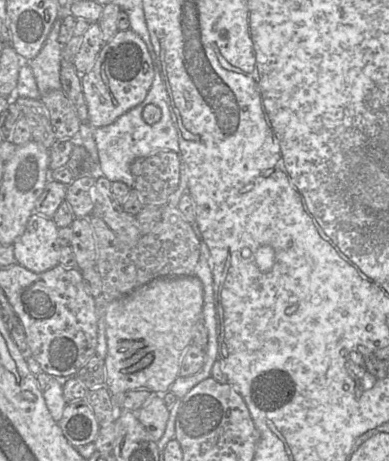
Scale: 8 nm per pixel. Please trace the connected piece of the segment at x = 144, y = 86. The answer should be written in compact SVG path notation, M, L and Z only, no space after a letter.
M132 29L119 30L105 42L91 70L81 74L88 107L88 124L101 128L114 123L146 98L155 80L156 70L145 42Z

